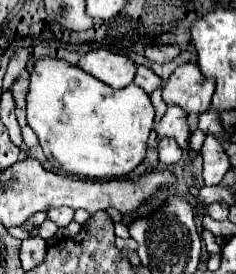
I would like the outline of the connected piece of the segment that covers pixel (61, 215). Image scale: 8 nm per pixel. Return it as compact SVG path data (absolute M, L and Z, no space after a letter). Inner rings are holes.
M58 207L58 209L48 209L46 217L50 221L54 221L58 227L66 227L72 219L74 219L74 209L68 207Z

